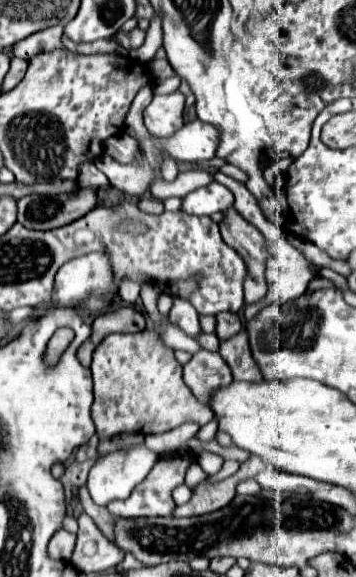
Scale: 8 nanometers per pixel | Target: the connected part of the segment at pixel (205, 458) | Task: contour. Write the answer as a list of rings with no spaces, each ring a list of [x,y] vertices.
[[[202,452],[202,454],[198,456],[198,464],[202,466],[202,470],[204,470],[208,476],[212,476],[212,474],[216,474],[216,472],[222,468],[222,464],[224,464],[224,458],[222,458],[220,454]]]

